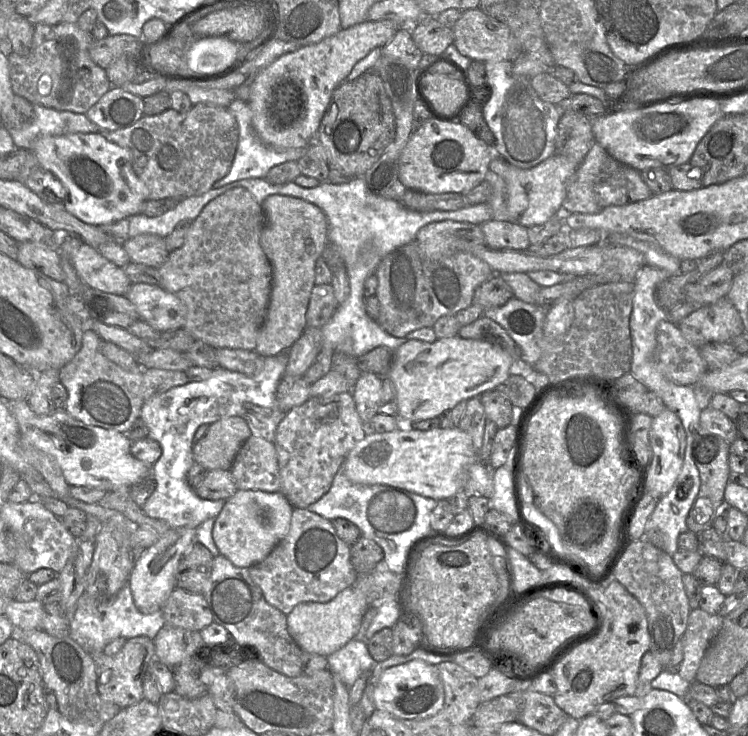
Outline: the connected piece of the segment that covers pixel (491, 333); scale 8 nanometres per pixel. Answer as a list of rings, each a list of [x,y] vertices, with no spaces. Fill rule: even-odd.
[[[481,316],[474,322],[461,326],[458,335],[464,339],[477,339],[507,352],[514,360],[521,359],[521,351],[507,331],[494,320]]]

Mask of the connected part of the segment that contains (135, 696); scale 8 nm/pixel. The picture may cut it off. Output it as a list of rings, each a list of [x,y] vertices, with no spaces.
[[[147,636],[130,638],[115,655],[107,655],[104,652],[93,652],[91,655],[96,666],[98,691],[103,700],[114,703],[123,709],[144,699],[143,681],[148,668],[156,660],[153,639]]]

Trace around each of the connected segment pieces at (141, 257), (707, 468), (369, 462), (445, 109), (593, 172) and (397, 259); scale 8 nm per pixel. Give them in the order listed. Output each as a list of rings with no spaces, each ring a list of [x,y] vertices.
[[[142,234],[128,238],[122,243],[132,263],[159,268],[168,258],[165,238]]]
[[[700,426],[697,428],[691,444],[691,456],[699,471],[700,489],[686,519],[689,531],[698,534],[712,527],[715,517],[725,507],[724,492],[729,482],[730,468],[728,458],[730,453],[730,444],[723,438]]]
[[[400,421],[400,428],[396,429],[391,432],[369,432],[366,434],[366,436],[360,440],[353,448],[352,450],[347,454],[344,462],[341,465],[341,470],[345,474],[345,476],[352,482],[357,484],[363,484],[363,485],[387,485],[394,488],[400,488],[404,489],[413,493],[416,493],[418,495],[433,498],[435,500],[442,500],[442,499],[448,499],[454,494],[456,494],[460,490],[464,490],[466,487],[466,483],[468,481],[468,468],[470,465],[474,464],[476,461],[478,461],[478,452],[475,450],[472,442],[471,436],[464,432],[462,429],[458,427],[453,428],[435,428],[431,430],[417,430],[414,428],[409,427],[411,423],[401,423]]]
[[[427,74],[421,79],[420,85],[434,108],[443,114],[455,113],[466,99],[464,84],[446,74]]]
[[[596,141],[568,182],[562,203],[564,213],[598,213],[608,206],[621,206],[648,199],[653,193],[641,177],[640,171],[613,158]]]
[[[412,242],[385,255],[374,274],[378,280],[375,296],[381,305],[376,322],[388,334],[403,338],[420,328],[433,327],[442,316],[455,315],[471,306],[476,288],[492,277],[494,271],[468,252],[439,259],[425,258]]]

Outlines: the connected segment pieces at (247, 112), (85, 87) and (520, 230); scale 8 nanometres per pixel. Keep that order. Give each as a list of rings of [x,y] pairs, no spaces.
[[[236,98],[228,105],[227,108],[236,119],[239,129],[239,138],[235,156],[229,172],[222,179],[216,181],[212,185],[213,188],[220,188],[226,184],[244,179],[265,178],[272,167],[288,161],[297,161],[305,154],[307,147],[276,149],[264,144],[258,138],[253,129],[252,112],[246,100]]]
[[[77,23],[34,25],[29,55],[12,52],[7,57],[14,94],[46,108],[87,113],[111,88],[106,69],[95,64],[90,57],[89,47],[93,41],[92,34],[82,30]]]
[[[489,220],[479,225],[485,245],[492,249],[526,251],[530,246],[527,228],[509,221]]]

